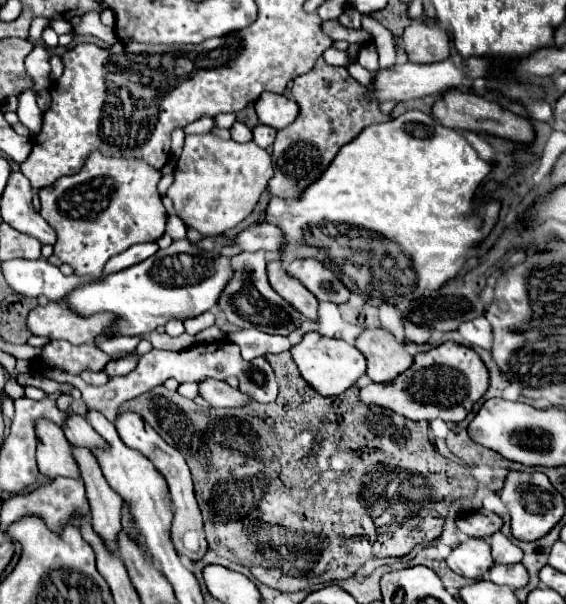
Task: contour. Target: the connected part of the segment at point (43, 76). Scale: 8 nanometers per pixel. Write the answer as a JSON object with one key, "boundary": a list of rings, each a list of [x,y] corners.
{"boundary":[[[36,43],[34,53],[30,53],[30,63],[26,63],[26,71],[34,81],[34,91],[40,93],[50,87],[50,63],[48,63],[48,49]]]}

